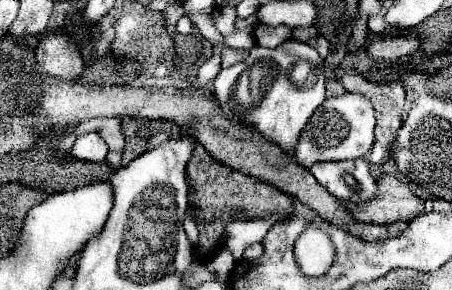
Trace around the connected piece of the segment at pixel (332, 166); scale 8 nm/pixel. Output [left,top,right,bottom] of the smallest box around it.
[311,158,375,202]

